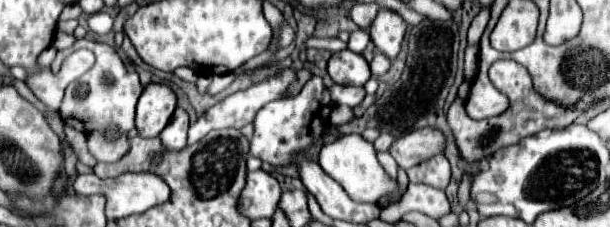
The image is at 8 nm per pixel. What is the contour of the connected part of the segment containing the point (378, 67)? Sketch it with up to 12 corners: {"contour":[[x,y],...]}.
{"contour":[[375,54],[371,62],[371,72],[375,78],[389,70],[391,62],[383,54]]}

